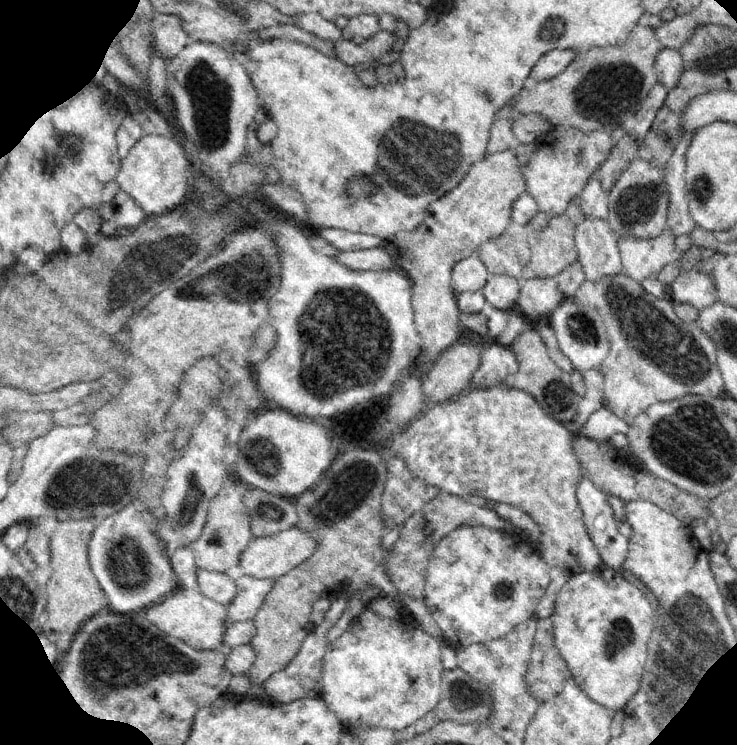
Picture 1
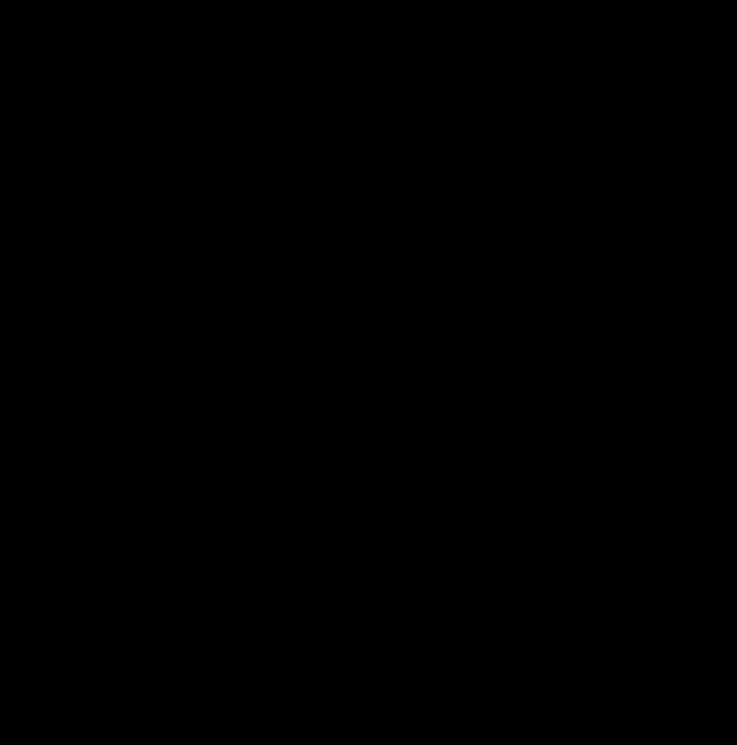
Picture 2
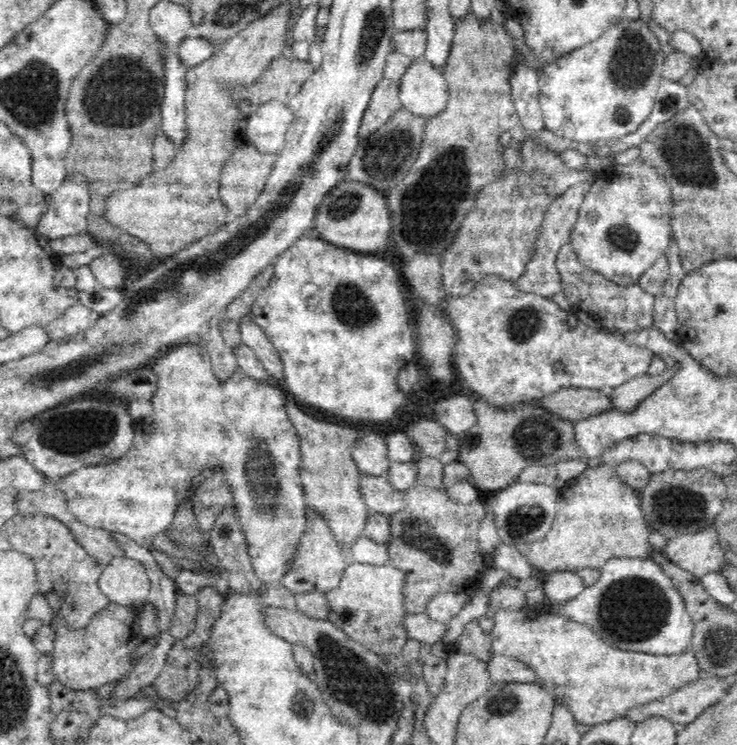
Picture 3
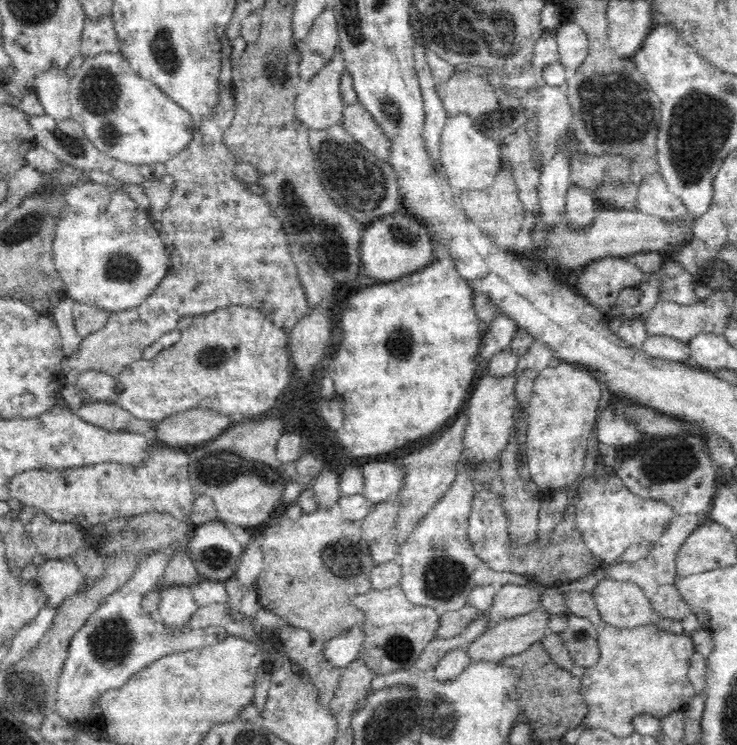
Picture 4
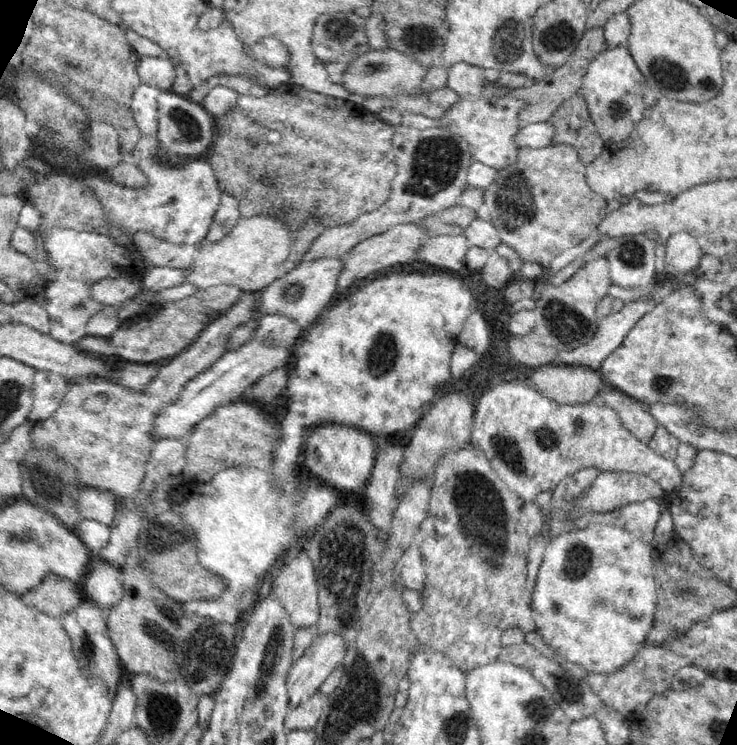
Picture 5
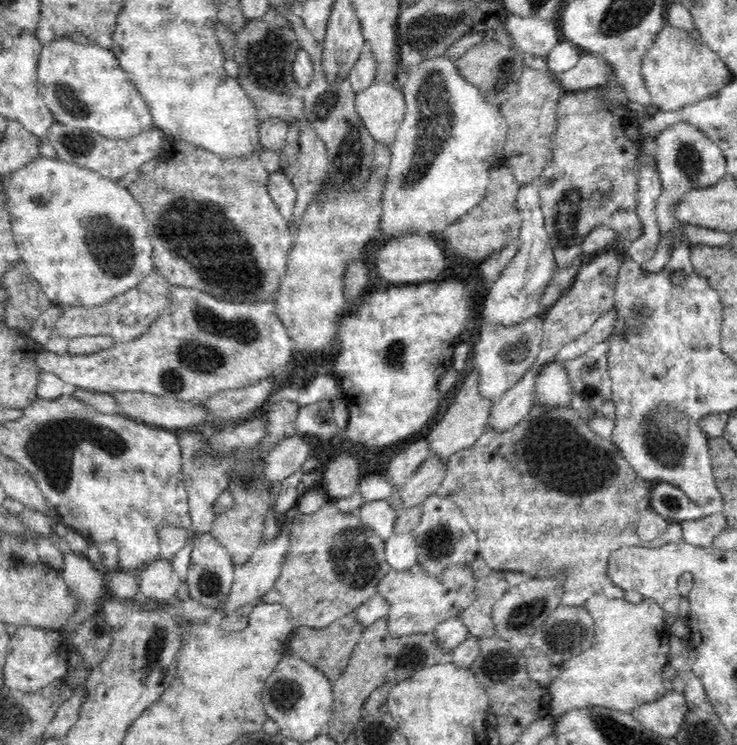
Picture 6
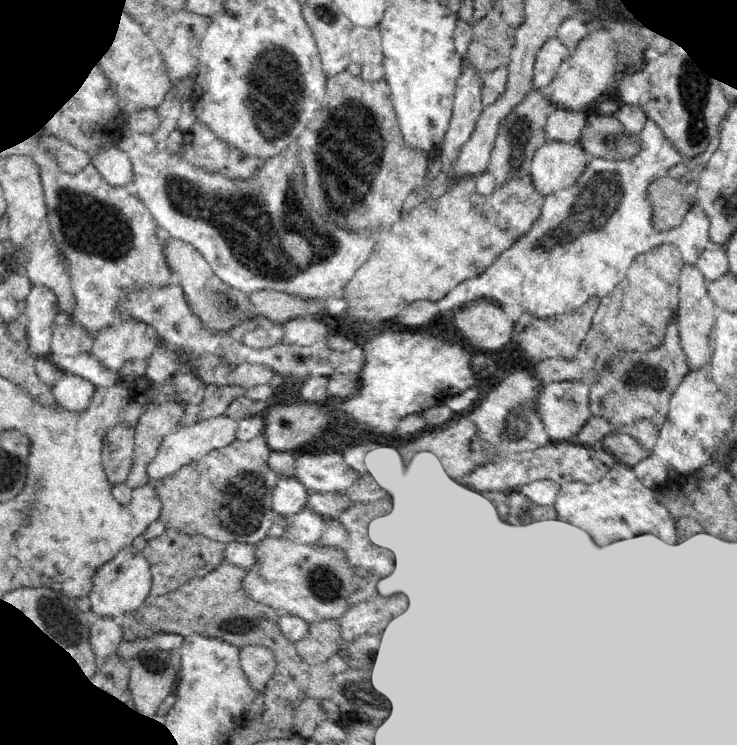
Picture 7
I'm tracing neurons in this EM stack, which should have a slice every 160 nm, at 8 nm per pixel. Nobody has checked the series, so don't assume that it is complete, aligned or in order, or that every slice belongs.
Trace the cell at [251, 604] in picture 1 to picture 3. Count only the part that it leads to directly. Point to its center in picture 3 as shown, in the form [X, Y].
[439, 29]

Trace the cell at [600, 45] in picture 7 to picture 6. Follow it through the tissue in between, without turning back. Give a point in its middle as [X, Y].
[344, 41]

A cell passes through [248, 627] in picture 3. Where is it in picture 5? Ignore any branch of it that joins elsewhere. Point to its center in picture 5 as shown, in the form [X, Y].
[491, 25]

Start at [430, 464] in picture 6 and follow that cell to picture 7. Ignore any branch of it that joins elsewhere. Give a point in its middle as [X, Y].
[370, 488]

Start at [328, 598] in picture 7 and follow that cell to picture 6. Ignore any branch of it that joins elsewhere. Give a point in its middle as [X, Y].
[418, 605]

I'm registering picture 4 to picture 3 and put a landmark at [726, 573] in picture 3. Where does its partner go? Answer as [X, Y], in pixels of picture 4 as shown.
[21, 612]

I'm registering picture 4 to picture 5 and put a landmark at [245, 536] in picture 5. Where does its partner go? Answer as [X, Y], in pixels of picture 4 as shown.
[448, 141]

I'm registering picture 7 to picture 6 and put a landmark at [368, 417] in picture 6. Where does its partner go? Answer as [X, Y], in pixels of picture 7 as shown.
[340, 401]

